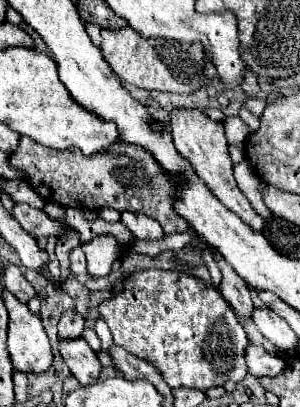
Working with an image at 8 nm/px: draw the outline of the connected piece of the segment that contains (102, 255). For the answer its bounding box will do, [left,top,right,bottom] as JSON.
[81,236,119,276]

